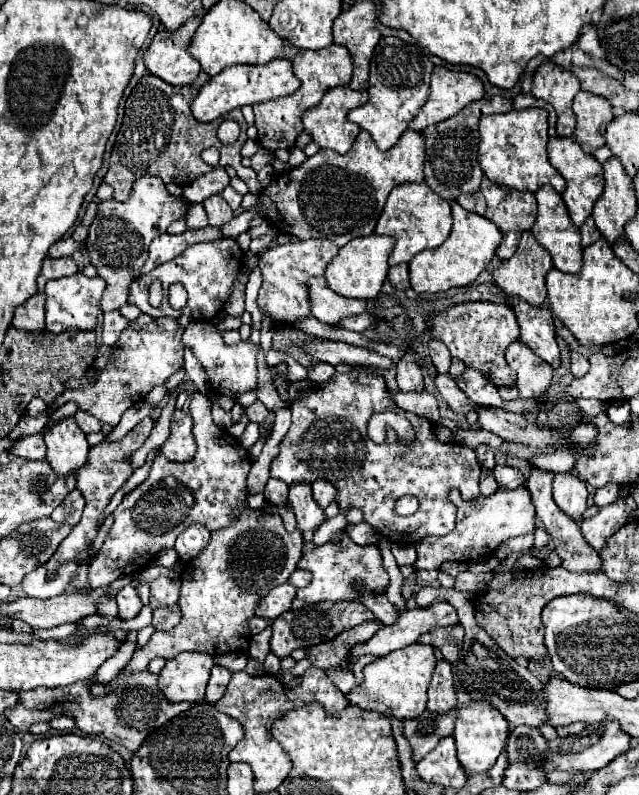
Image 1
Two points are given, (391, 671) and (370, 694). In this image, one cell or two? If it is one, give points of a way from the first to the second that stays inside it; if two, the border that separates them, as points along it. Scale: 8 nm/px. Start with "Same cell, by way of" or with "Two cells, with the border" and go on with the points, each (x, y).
Same cell, by way of (375, 678)

